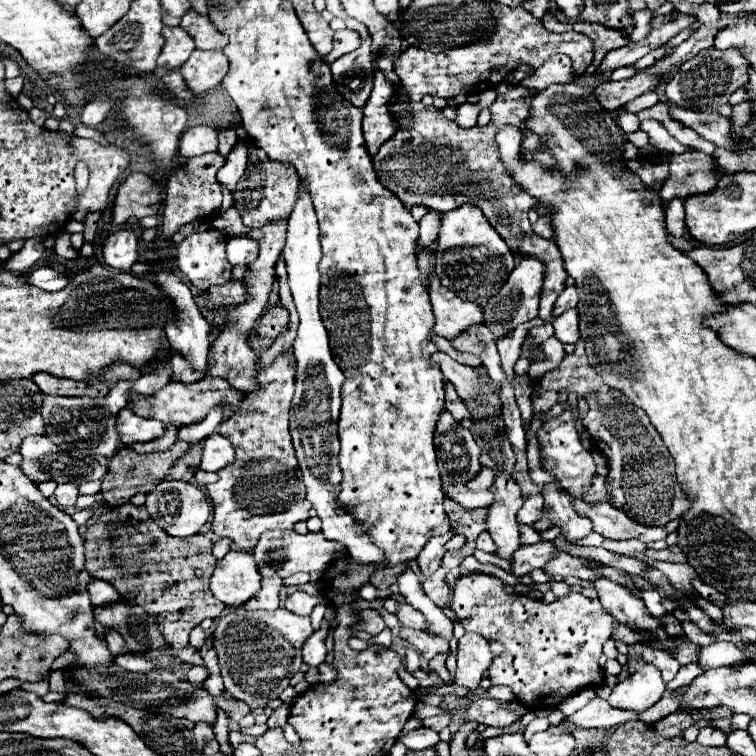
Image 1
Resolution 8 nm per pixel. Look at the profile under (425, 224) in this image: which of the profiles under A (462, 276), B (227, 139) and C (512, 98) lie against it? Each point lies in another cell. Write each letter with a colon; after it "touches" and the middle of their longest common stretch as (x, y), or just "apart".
A: touches (439, 229)
B: apart
C: touches (436, 210)

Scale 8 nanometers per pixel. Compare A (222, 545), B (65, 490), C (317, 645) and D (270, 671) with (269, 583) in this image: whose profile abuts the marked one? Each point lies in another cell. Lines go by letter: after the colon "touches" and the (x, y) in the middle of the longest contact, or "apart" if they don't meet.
A: apart
B: apart
C: apart
D: touches (259, 609)

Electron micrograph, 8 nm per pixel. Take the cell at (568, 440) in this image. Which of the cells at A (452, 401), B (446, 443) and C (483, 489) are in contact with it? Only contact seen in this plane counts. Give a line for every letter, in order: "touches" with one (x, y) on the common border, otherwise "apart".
A: apart
B: apart
C: apart

